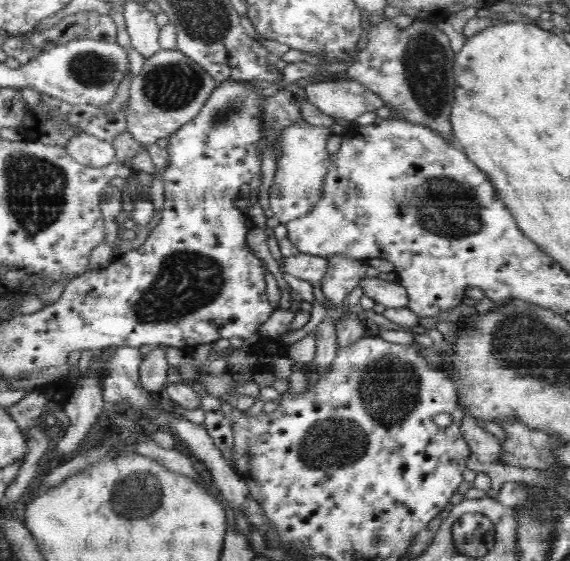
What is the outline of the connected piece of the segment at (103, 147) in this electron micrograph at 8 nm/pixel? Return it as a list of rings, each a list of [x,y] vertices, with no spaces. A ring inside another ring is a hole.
[[[84,132],[68,139],[64,147],[82,165],[100,167],[116,161],[115,149],[111,143]]]

